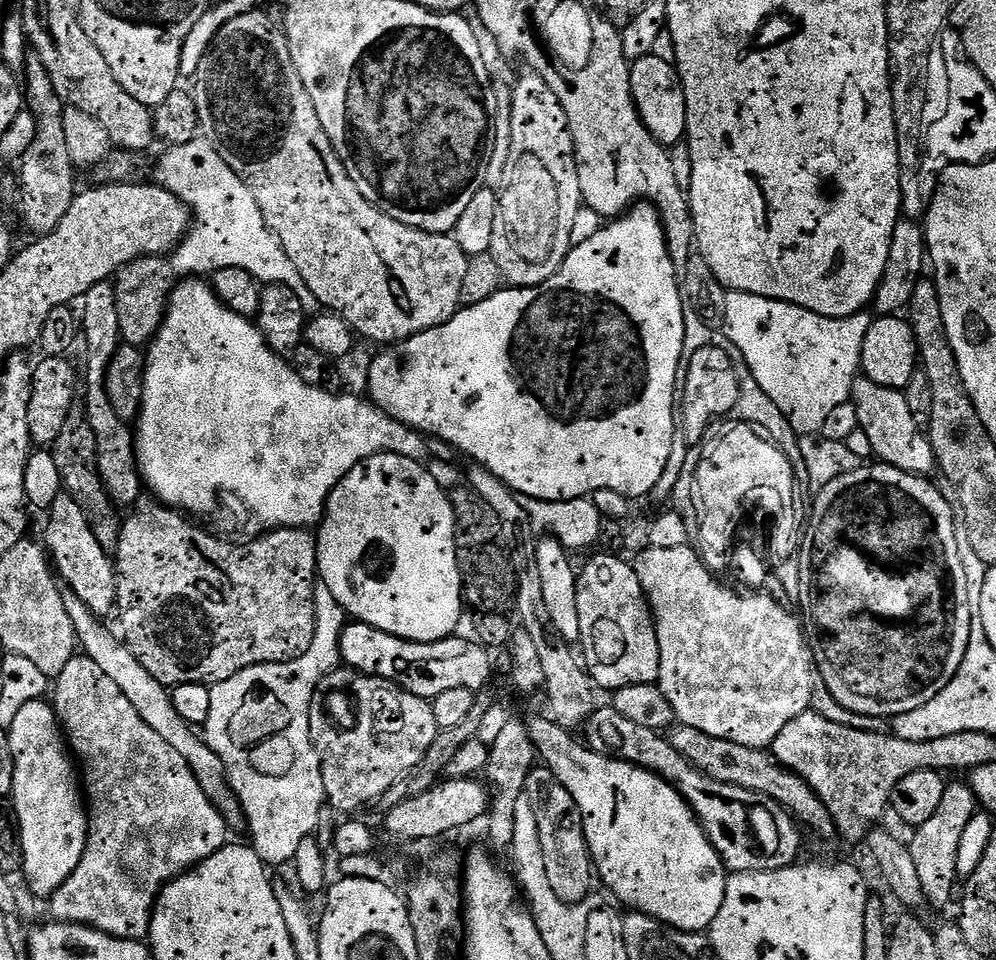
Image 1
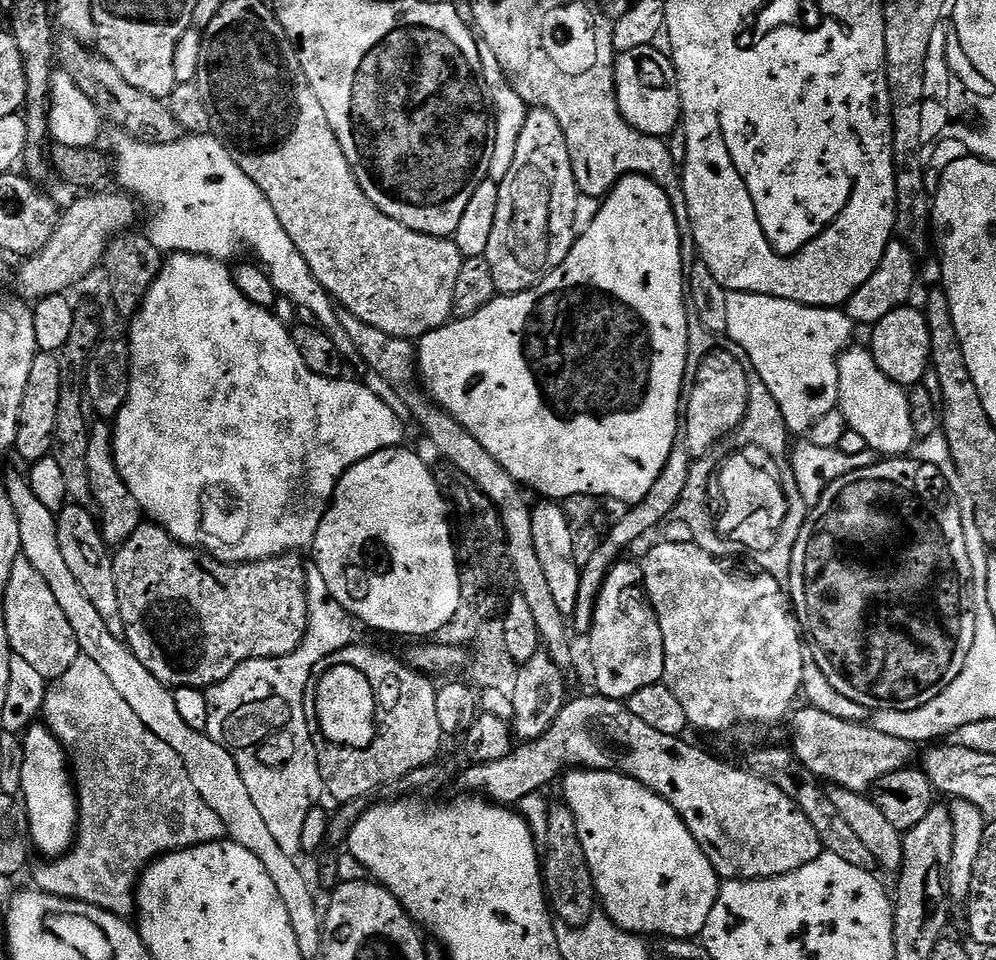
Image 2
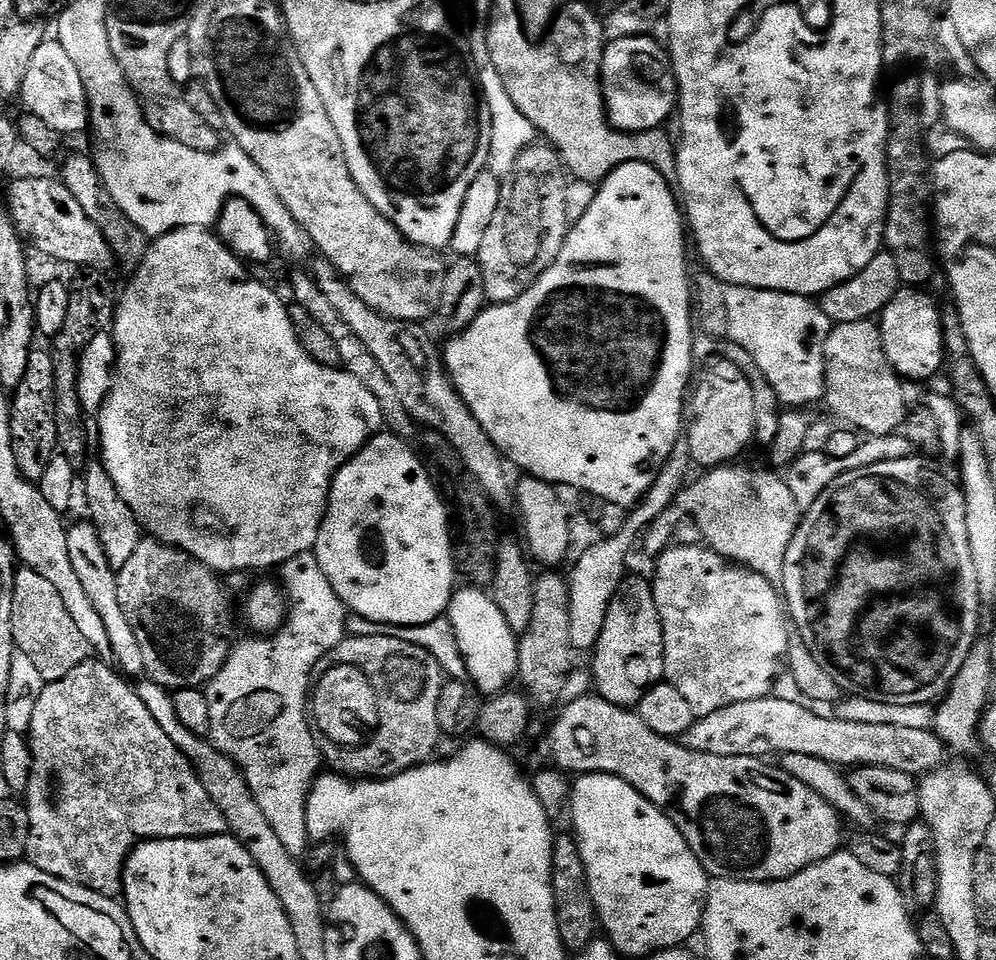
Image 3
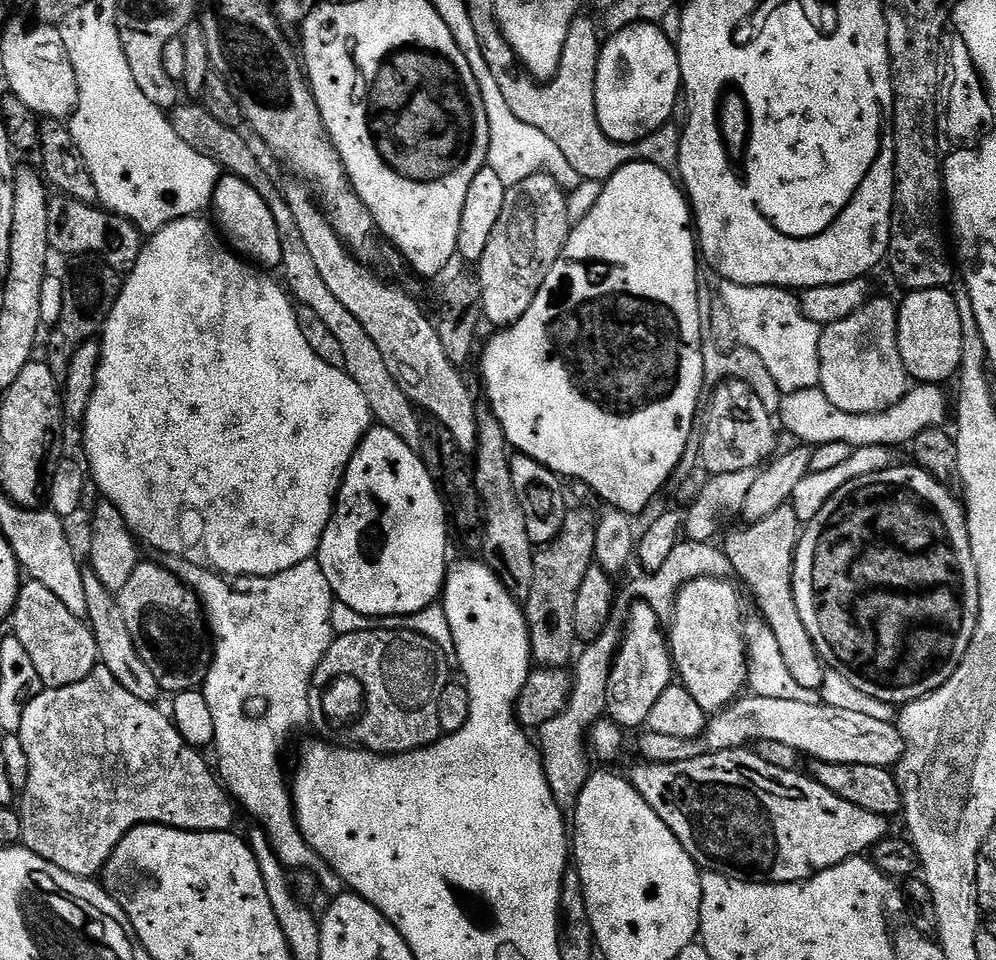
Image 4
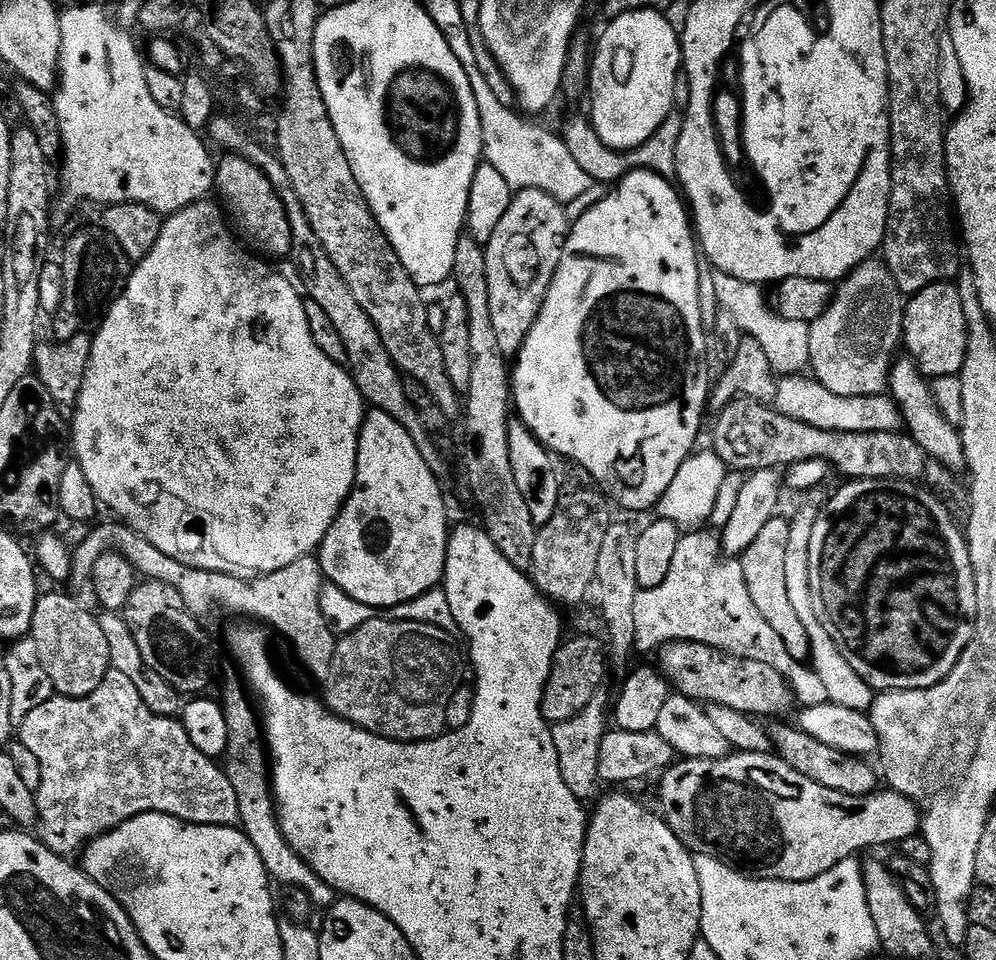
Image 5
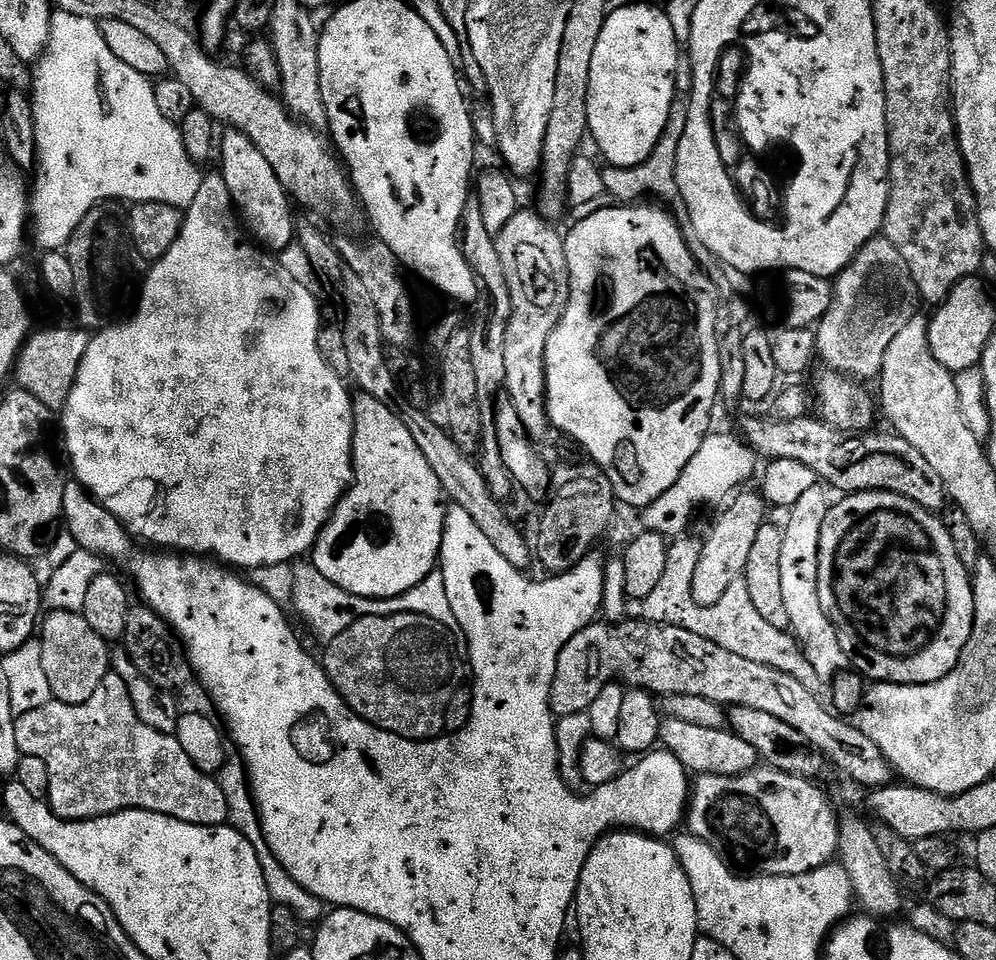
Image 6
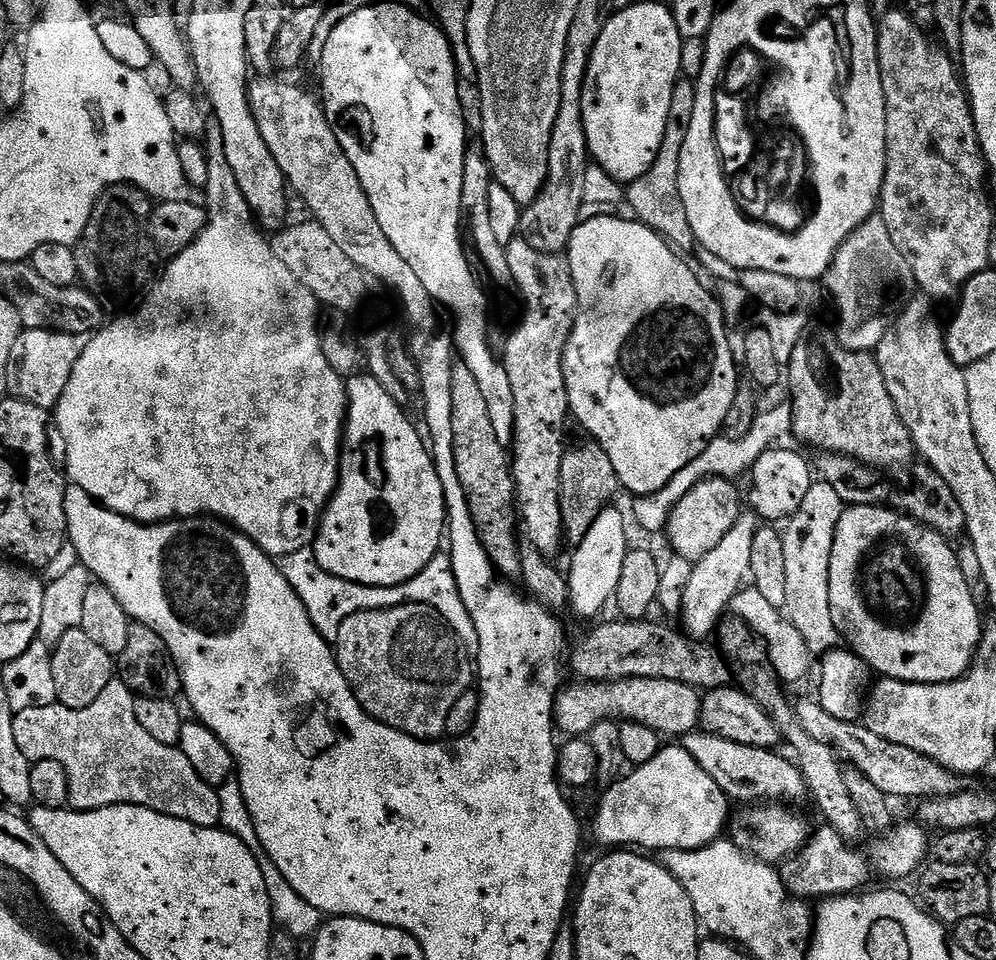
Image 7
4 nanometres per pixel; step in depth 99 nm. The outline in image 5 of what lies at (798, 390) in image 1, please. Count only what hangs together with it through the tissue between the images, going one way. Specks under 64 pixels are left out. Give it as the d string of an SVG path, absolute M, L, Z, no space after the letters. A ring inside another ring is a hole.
M713 271L712 288L716 291L719 307L730 314L737 323L738 330L745 337L754 339L762 346L766 358L770 358L770 366L776 371L777 377L801 375L811 365L810 358L810 327L802 322L788 320L764 297L759 283L750 280L739 280L725 272Z

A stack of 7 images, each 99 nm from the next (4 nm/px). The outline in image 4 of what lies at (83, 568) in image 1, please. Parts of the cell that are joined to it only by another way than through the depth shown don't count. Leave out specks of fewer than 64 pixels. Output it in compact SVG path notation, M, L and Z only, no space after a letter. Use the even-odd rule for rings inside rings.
M91 570L85 571L82 587L86 590L86 610L88 611L86 623L98 642L100 664L109 668L118 683L126 686L126 690L130 690L134 698L147 704L156 704L159 701L160 692L162 693L162 685L152 667L142 658L130 630L126 630L126 618L122 618L117 593L106 590L98 574Z

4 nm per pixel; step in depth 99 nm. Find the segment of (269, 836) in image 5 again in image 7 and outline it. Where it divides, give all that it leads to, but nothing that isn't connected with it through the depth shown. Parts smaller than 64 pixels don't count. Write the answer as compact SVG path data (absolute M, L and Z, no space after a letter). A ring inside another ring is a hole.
M228 779L225 784L218 788L218 791L220 805L222 806L219 827L226 832L234 833L250 850L250 854L254 854L257 862L260 863L262 878L266 878L266 894L270 894L270 906L272 907L272 919L275 927L297 938L303 938L303 936L315 937L320 930L322 914L317 908L310 906L310 902L306 902L306 898L302 898L302 894L298 894L298 890L294 890L294 886L290 886L290 882L286 882L286 878L282 878L278 866L274 866L268 861L262 842L258 842L256 827L250 818L250 810L246 806L246 798L242 798L242 786L239 779Z

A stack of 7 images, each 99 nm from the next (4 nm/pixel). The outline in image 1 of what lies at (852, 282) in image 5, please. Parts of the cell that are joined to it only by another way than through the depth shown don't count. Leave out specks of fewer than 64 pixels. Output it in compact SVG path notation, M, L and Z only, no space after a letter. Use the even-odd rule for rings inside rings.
M857 378L852 382L850 403L856 407L859 431L864 432L866 438L870 438L872 454L877 461L923 477L927 477L928 471L936 468L936 455L932 444L928 441L927 435L918 431L914 414L910 414L910 406L906 406L903 391Z

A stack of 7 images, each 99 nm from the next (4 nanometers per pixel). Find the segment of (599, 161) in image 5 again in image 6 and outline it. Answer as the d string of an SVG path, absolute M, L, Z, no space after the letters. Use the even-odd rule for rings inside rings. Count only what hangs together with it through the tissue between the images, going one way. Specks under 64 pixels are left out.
M677 98L672 103L672 109L670 110L670 118L668 119L668 125L666 130L662 134L662 138L658 142L658 146L650 154L650 158L646 158L646 162L642 162L638 166L633 168L614 168L611 166L605 167L605 172L601 174L600 180L604 183L603 191L607 195L611 196L613 201L619 202L624 206L632 206L637 202L643 201L645 198L652 198L648 196L657 196L660 201L663 202L669 209L674 210L675 215L680 218L687 217L688 207L684 205L684 199L682 194L678 190L678 178L676 177L676 163L678 162L678 142L682 142L682 134L686 130L686 118L688 117L688 102L687 99Z

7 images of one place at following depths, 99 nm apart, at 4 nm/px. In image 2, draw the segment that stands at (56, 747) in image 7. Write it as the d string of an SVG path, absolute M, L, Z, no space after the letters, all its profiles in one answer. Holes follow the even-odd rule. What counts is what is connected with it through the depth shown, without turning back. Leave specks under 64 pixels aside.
M83 654L74 658L70 670L49 683L42 720L68 753L80 821L76 823L76 838L72 847L64 855L40 862L44 864L37 866L34 884L41 892L67 900L81 900L115 916L128 918L136 912L138 881L153 860L166 852L225 839L222 818L218 818L218 814L202 802L202 794L194 790L194 782L190 782L190 774L186 774L182 758L178 758L178 754L174 754L174 750L170 750L158 734L150 734L150 730L142 726L142 718L130 710L122 694L114 690L110 678L106 678L94 658Z

